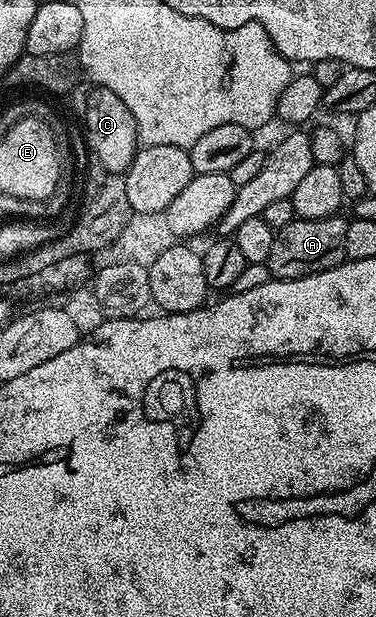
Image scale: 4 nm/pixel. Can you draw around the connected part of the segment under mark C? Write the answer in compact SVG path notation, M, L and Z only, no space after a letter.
M83 81L71 92L69 102L75 106L75 115L83 126L83 139L87 142L92 157L107 170L107 173L126 172L141 144L137 133L137 121L133 121L133 113L129 113L125 101L121 101L121 97L117 97L117 93L112 93L110 89Z

